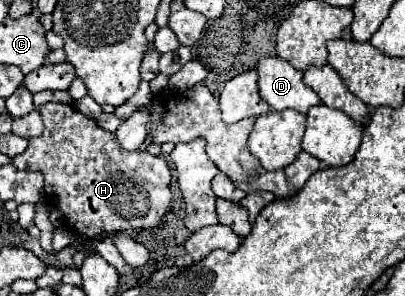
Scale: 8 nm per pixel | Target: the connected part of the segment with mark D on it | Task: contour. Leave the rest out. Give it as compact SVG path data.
M264 57L258 67L260 97L276 111L294 109L306 113L312 105L320 105L320 97L302 83L302 71L294 69L280 57Z

